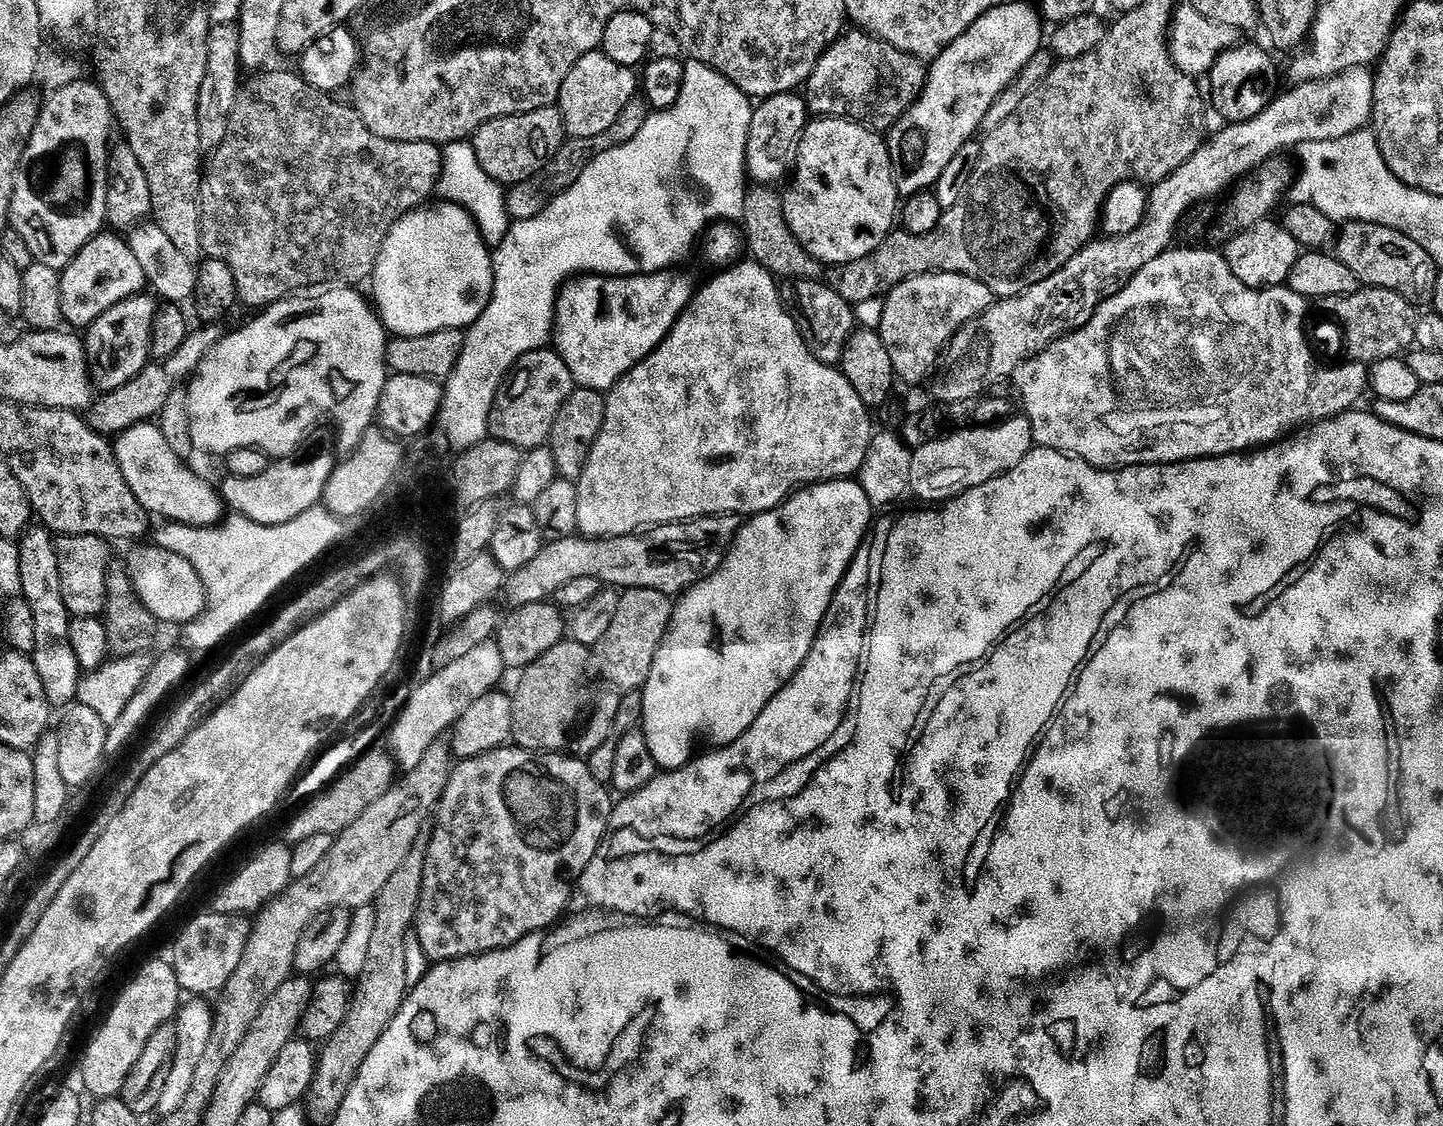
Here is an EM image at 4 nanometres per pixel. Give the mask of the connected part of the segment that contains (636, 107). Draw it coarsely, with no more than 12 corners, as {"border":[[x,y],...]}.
{"border":[[633,102],[594,138],[569,139],[534,178],[507,189],[513,221],[542,214],[591,160],[630,142],[650,108]]}

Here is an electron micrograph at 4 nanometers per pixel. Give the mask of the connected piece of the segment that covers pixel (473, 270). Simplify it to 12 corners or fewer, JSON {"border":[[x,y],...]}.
{"border":[[460,205],[394,222],[374,273],[393,337],[467,329],[496,281]]}

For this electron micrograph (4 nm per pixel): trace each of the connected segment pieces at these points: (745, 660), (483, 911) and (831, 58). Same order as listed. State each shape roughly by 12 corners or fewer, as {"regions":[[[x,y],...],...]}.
{"regions":[[[855,479],[741,527],[645,682],[657,769],[796,676],[874,524]],[[505,746],[452,769],[414,936],[461,960],[551,929],[564,788],[520,812]],[[867,30],[814,66],[808,107],[891,129],[892,88],[915,97],[925,65]]]}

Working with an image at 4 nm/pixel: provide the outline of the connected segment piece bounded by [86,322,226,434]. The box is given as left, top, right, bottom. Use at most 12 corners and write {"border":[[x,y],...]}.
{"border":[[216,322],[189,331],[86,413],[101,434],[155,421],[226,335]]}

